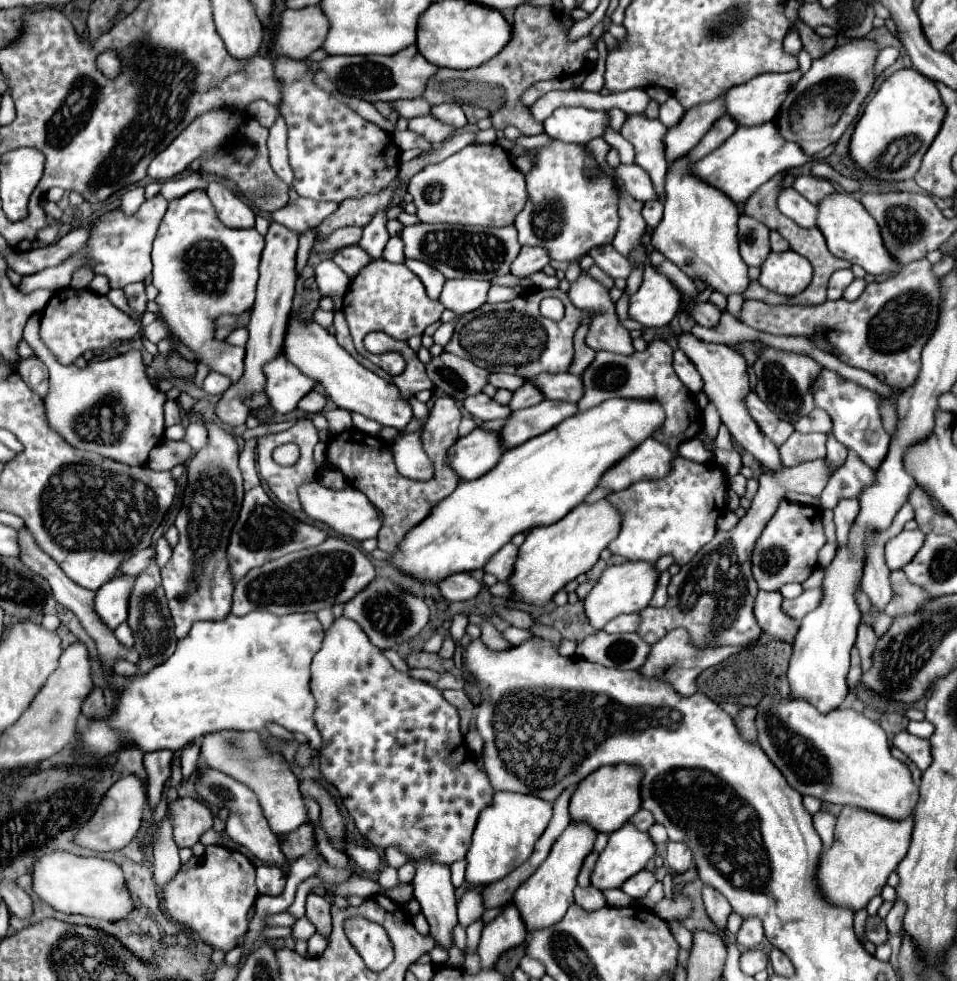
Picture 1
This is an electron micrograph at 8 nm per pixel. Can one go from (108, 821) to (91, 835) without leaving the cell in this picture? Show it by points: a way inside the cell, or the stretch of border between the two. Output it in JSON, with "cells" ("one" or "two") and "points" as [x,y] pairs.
{"cells":"one","points":[[103,832]]}

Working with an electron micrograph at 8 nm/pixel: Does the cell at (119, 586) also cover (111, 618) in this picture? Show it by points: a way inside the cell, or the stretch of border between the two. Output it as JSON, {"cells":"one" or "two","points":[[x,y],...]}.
{"cells":"one","points":[[108,605]]}

